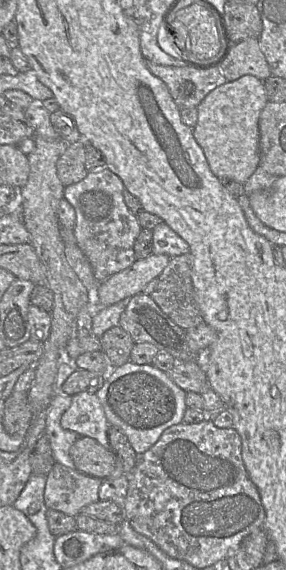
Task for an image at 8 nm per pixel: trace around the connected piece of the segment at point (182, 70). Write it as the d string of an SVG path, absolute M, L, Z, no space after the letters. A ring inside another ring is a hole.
M146 60L149 71L161 79L179 109L194 108L206 95L228 80L220 67L197 69L190 66L164 66Z

